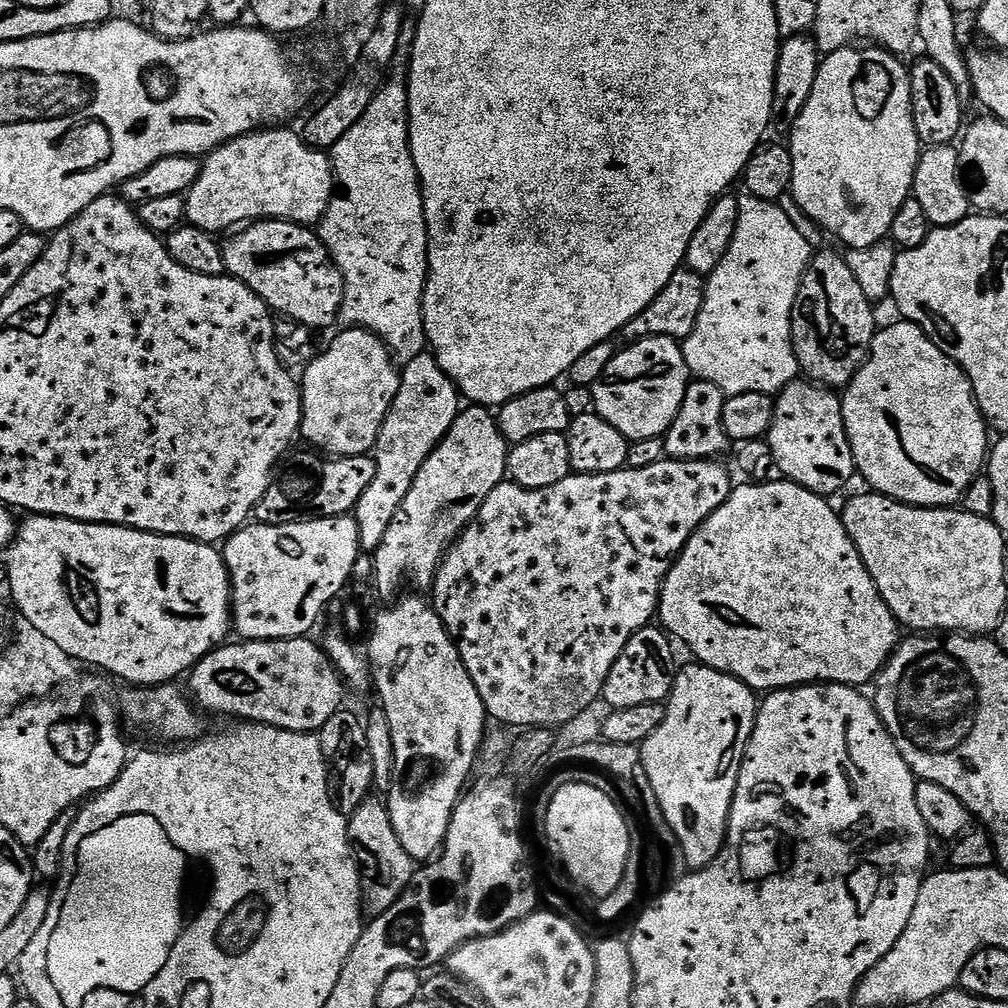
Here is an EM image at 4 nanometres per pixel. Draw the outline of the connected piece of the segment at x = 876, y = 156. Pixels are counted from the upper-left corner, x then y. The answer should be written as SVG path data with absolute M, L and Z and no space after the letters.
M849 46L837 52L827 53L820 61L818 78L814 78L814 90L810 90L810 98L806 102L802 114L798 114L796 123L790 129L790 135L792 135L792 144L790 143L792 153L791 199L796 199L797 206L814 223L829 228L849 249L874 246L878 241L885 239L891 233L894 214L898 214L898 206L902 206L902 202L906 202L913 195L912 183L916 177L916 167L920 161L922 145L912 117L910 72L906 64L904 68L904 64L900 60L903 59L899 55L885 52L879 46Z

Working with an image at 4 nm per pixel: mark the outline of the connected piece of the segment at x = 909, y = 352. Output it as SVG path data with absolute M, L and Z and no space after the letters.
M907 322L899 323L892 324L889 328L881 327L877 331L876 337L872 340L872 349L868 351L867 360L857 370L856 377L848 383L847 388L843 389L842 392L844 425L854 454L856 470L861 477L864 475L864 480L868 483L865 485L871 491L878 492L882 496L888 496L892 500L898 501L899 504L912 504L916 508L951 508L963 501L972 483L985 471L990 451L990 439L988 440L990 425L984 419L983 414L980 413L980 407L967 374L919 326Z

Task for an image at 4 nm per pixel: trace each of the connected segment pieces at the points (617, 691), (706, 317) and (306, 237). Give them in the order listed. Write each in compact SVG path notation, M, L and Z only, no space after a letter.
M656 626L643 628L632 635L630 642L626 642L622 654L618 654L618 662L614 662L606 678L602 693L603 703L608 703L607 707L615 710L642 706L646 702L658 704L667 701L672 694L676 673L671 643L673 644L673 641L669 633Z
M747 194L741 195L739 202L740 213L738 214L738 226L734 230L734 238L730 242L730 250L726 250L726 258L722 258L722 262L718 262L716 269L707 277L704 286L702 314L698 314L698 322L694 322L694 330L682 342L682 347L689 373L695 379L714 382L714 386L718 386L718 390L722 390L725 397L750 394L751 392L775 397L788 384L792 383L793 380L801 375L800 363L792 345L792 311L794 310L794 302L800 289L800 283L804 280L804 273L808 271L808 266L812 262L814 248L808 245L808 240L804 237L803 230L779 208L781 206L779 203L763 200L762 198L754 198Z
M257 220L241 227L232 235L222 244L225 273L254 290L254 294L258 294L258 298L262 298L262 302L268 305L273 313L289 315L308 330L328 328L340 320L340 307L344 301L342 270L338 270L328 248L311 227L293 224L291 220Z

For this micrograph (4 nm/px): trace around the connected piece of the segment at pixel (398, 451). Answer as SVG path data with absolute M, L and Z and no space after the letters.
M425 352L405 363L398 394L376 439L374 482L366 486L366 494L356 503L354 517L360 546L365 553L375 554L378 546L382 546L382 538L386 538L386 530L390 530L398 506L402 506L406 494L410 494L418 470L422 470L426 458L430 458L461 411L462 398L456 384L439 366L435 355Z

